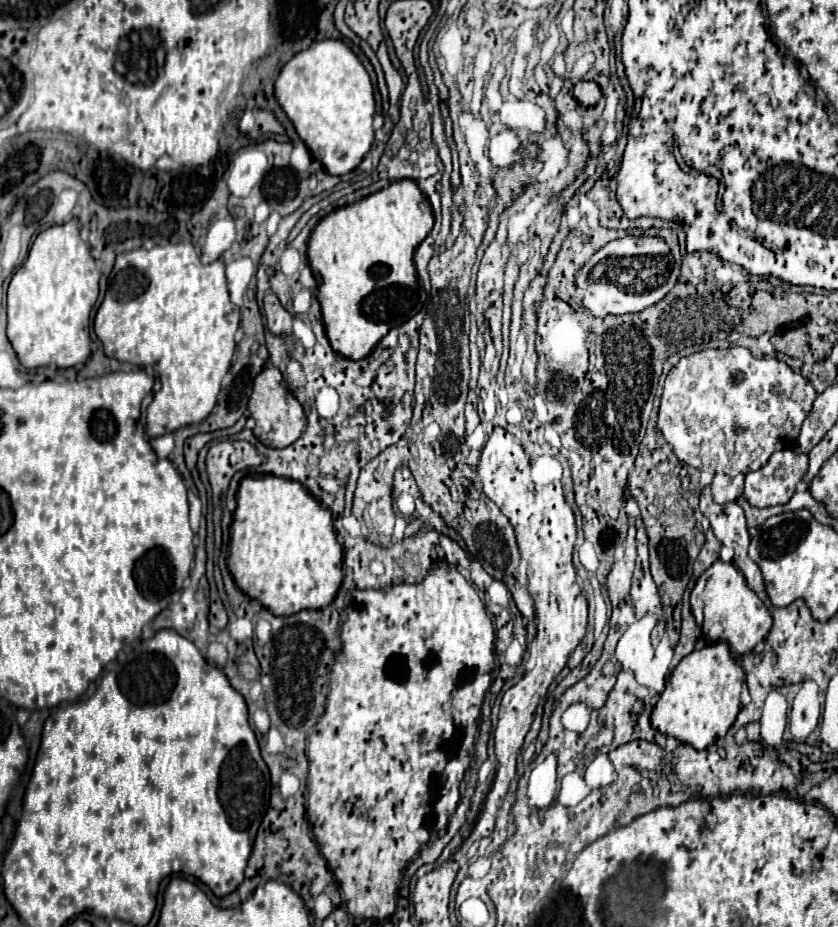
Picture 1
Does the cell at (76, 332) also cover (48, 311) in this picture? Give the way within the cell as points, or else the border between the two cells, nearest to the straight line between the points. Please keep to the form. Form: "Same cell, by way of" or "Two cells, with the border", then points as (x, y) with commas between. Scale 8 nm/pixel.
Same cell, by way of (61, 327)

